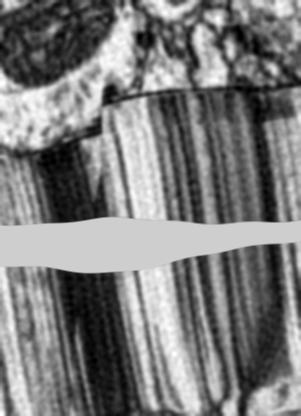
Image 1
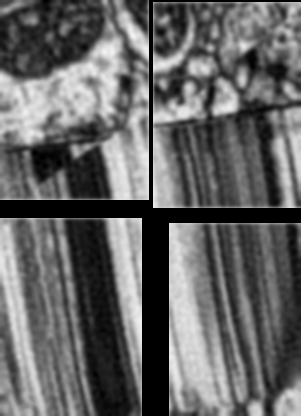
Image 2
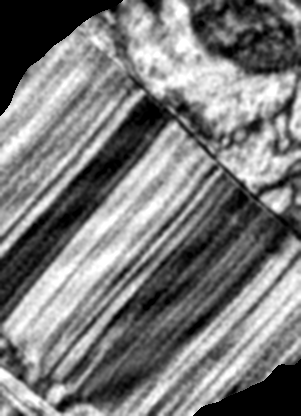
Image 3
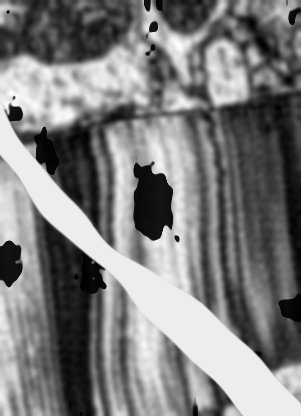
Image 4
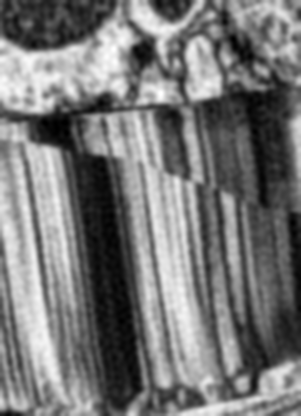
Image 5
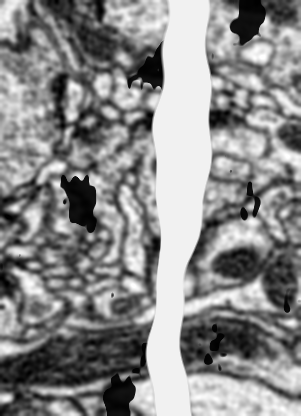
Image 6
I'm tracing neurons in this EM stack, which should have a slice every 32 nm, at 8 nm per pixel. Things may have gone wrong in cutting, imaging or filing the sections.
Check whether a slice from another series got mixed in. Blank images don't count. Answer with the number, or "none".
6

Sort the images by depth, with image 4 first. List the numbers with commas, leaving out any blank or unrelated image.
4, 5, 1, 2, 3

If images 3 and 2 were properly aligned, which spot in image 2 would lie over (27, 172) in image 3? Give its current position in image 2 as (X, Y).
(37, 287)

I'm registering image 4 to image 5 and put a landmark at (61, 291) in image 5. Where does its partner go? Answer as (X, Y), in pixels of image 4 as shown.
(26, 330)

